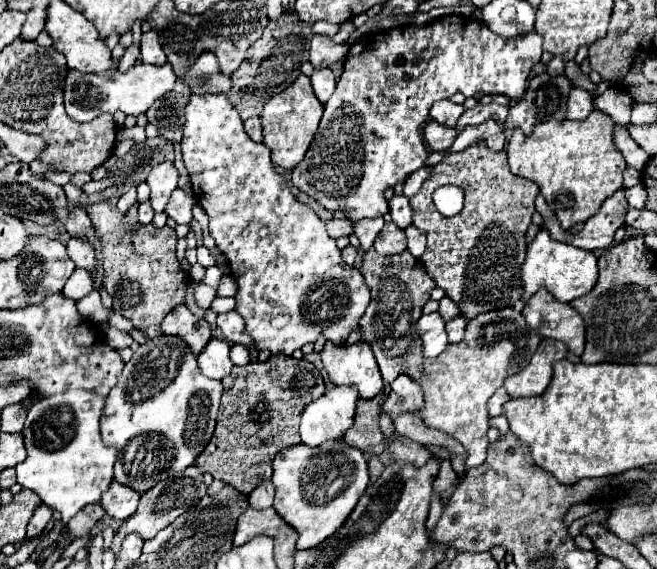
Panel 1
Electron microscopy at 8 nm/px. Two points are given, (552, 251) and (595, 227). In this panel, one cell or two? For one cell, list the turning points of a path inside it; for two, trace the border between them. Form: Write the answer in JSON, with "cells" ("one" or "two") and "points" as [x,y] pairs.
{"cells":"two","points":[[543,227],[558,242],[571,244],[572,246],[596,253]]}

